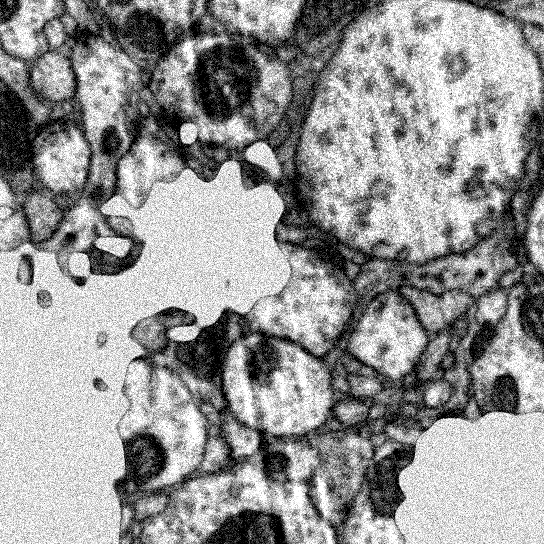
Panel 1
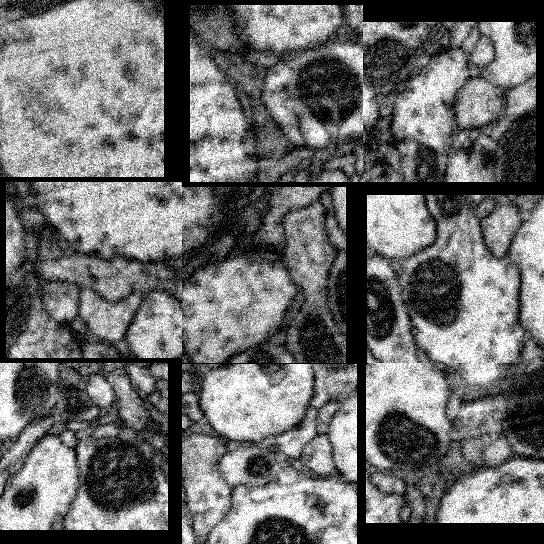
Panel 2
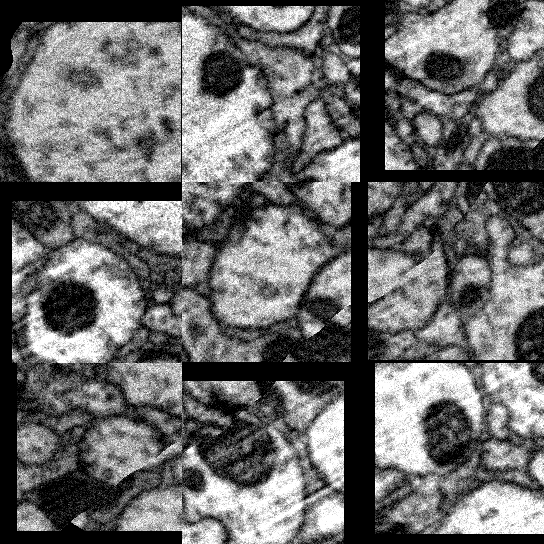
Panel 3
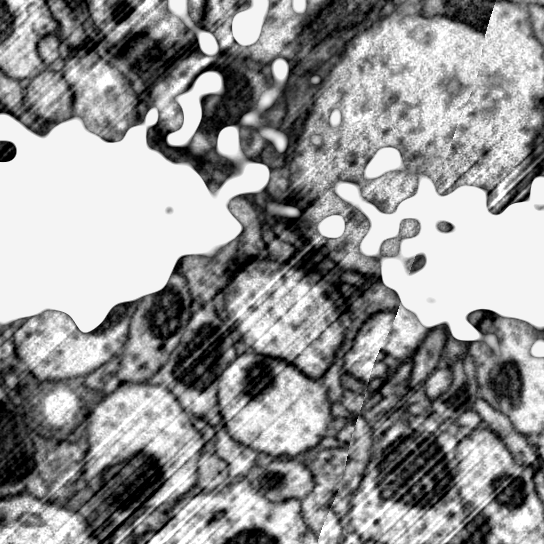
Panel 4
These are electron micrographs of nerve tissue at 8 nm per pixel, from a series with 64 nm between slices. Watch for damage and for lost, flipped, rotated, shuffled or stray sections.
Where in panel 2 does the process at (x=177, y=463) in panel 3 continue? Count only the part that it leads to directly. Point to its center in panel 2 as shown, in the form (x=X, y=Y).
(x=496, y=230)

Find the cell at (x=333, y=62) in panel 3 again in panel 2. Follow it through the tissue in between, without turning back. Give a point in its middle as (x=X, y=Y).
(x=60, y=299)

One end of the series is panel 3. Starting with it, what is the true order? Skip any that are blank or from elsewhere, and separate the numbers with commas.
3, 1, 4, 2

